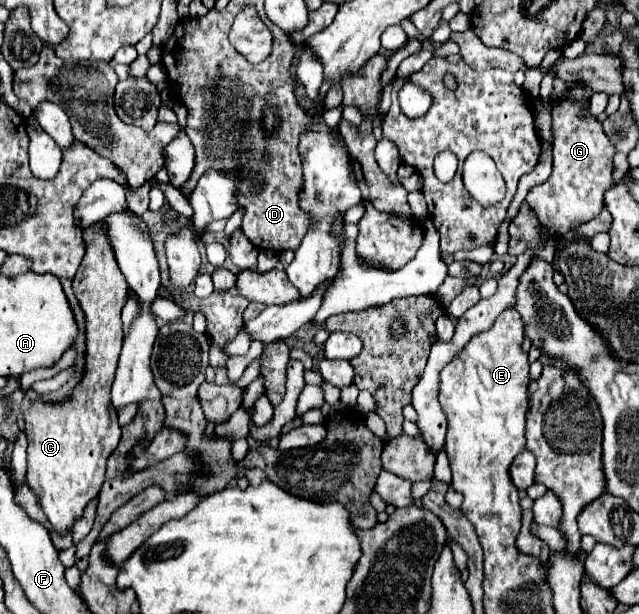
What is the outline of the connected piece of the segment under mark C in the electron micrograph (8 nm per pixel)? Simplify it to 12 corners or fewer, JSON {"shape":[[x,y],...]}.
{"shape":[[105,227],[73,289],[85,377],[25,413],[27,485],[57,533],[99,495],[121,439],[109,393],[129,285]]}

